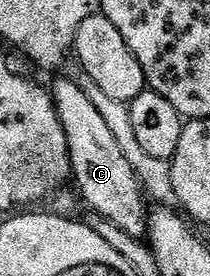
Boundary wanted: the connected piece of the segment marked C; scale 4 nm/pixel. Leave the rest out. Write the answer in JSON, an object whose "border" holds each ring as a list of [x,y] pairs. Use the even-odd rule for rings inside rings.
{"border":[[[60,80],[51,85],[52,101],[56,107],[58,118],[62,122],[62,130],[66,132],[68,153],[72,163],[71,179],[76,180],[76,188],[80,196],[89,204],[95,215],[118,226],[123,233],[138,241],[145,239],[148,230],[149,209],[144,209],[145,193],[140,187],[134,166],[126,159],[126,154],[115,140],[110,126],[98,114],[98,106],[86,98],[79,83],[73,80]]]}

